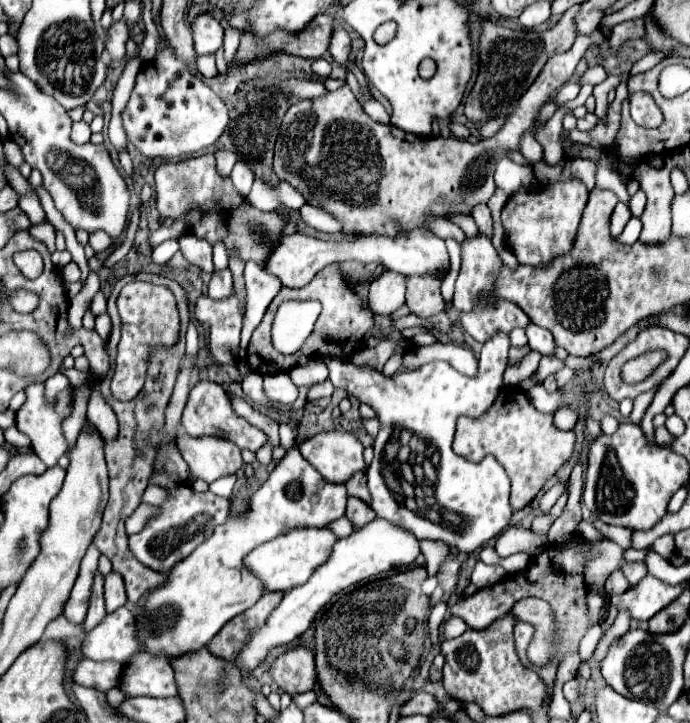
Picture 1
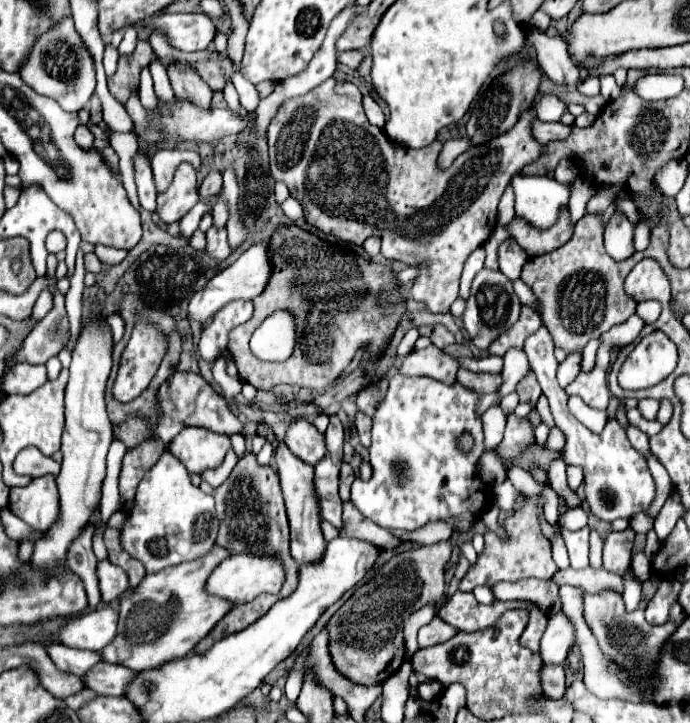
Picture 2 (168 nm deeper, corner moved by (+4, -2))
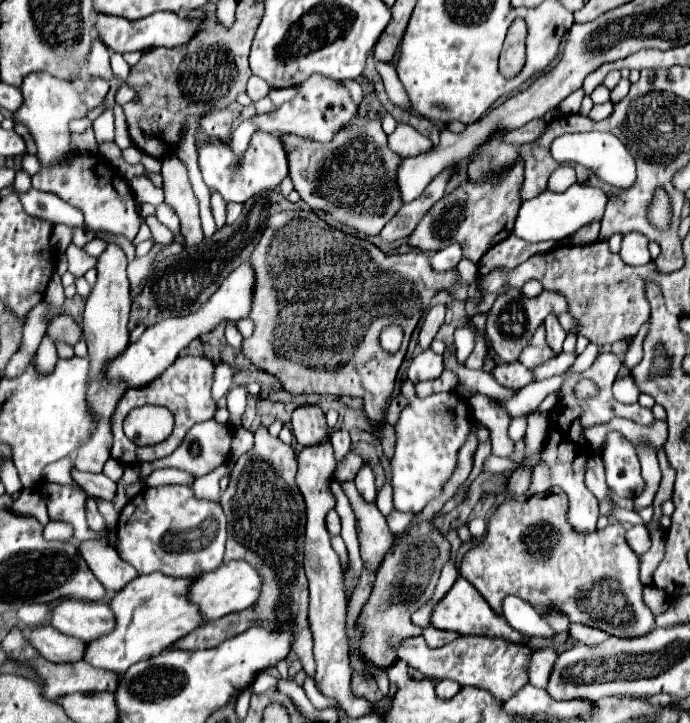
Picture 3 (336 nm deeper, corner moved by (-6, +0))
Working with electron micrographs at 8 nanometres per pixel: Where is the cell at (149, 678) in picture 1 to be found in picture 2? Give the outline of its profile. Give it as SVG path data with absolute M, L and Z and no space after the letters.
M101 662L101 666L95 666L83 678L83 682L87 684L87 688L93 688L101 696L123 696L135 676L137 672L133 672L131 668Z

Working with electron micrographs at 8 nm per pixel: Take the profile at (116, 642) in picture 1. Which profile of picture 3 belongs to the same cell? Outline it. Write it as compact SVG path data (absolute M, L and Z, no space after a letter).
M61 600L53 610L49 624L73 638L91 642L107 632L115 624L111 608L103 602L83 602L83 600Z

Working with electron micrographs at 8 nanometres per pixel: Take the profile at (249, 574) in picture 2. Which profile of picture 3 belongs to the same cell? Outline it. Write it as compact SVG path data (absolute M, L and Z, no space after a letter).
M229 562L225 566L219 566L215 572L207 572L207 576L195 578L187 590L187 600L199 608L205 622L211 622L231 612L249 608L259 598L259 592L261 580L259 574L255 574L255 568L251 568L247 562Z

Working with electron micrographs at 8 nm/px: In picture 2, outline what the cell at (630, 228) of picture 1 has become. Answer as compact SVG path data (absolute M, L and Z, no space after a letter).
M645 221L635 224L634 229L634 247L636 251L643 251L649 244L650 227Z

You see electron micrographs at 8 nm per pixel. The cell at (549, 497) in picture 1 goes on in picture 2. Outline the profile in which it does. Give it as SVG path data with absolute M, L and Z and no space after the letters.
M569 465L566 469L568 485L572 490L576 490L584 479L582 468Z

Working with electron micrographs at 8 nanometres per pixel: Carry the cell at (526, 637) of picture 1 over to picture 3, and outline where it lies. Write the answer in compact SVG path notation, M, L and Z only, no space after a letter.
M461 576L451 586L451 590L443 596L443 600L439 600L437 606L433 608L431 626L439 628L439 630L453 630L453 632L463 634L463 636L467 636L467 634L499 636L499 638L519 642L519 644L525 640L525 636L521 632L517 632L515 628L511 628L503 616L495 616L495 612L491 612L491 608L487 608L487 602L483 600L483 596L479 596L479 592L475 592L473 584L463 580Z

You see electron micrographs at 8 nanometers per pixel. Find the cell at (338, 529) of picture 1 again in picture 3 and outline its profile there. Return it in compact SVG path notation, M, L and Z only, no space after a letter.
M329 510L327 516L325 516L325 524L327 524L327 532L331 536L337 536L341 532L341 520L339 520L339 514L335 510Z

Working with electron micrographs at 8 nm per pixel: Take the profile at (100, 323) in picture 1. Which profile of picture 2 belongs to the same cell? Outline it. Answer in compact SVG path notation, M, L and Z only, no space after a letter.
M105 314L105 324L109 326L109 330L113 334L113 342L119 342L125 332L125 324L123 324L121 316L119 314Z

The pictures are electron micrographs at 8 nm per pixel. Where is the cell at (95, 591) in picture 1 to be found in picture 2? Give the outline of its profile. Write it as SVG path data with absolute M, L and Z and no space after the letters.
M87 526L85 534L73 540L73 546L69 550L69 570L83 580L89 598L89 608L97 608L101 604L101 592L97 578L97 558L91 550L91 540L93 540L93 526Z

